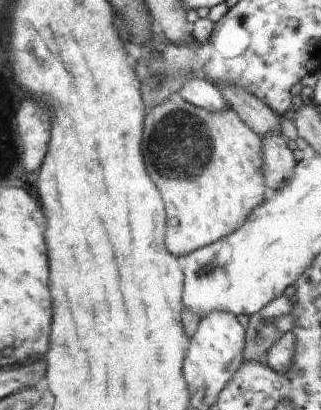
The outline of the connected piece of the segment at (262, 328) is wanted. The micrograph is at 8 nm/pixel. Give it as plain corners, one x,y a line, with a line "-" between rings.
258,313
249,317
248,326
246,326
244,362
260,362
267,365
268,352
272,350
284,332
274,327
276,318
263,318

